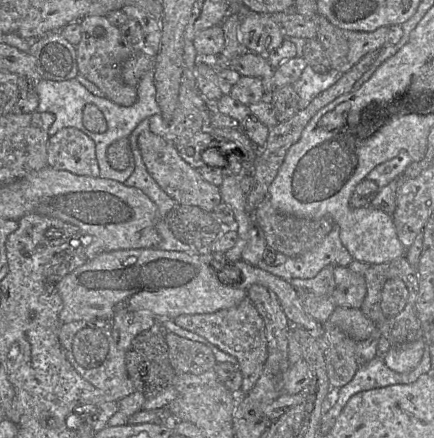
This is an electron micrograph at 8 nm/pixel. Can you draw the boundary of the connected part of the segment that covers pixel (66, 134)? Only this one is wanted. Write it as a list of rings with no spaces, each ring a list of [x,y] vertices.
[[[65,127],[48,139],[47,165],[76,175],[99,177],[95,143],[74,127]]]

